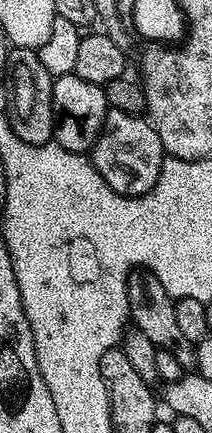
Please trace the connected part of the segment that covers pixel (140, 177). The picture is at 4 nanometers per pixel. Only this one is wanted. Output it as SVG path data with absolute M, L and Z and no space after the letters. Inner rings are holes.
M109 107L106 122L90 153L92 165L114 191L123 196L146 194L164 170L166 153L151 120Z

